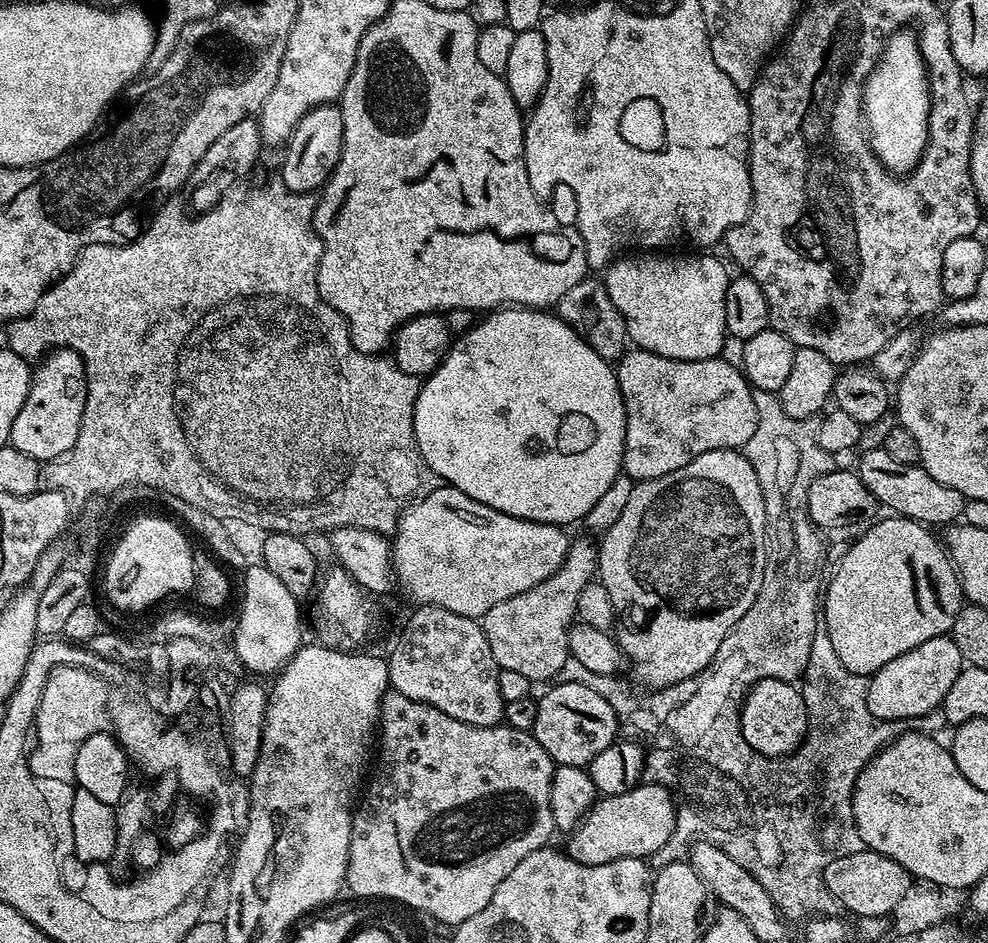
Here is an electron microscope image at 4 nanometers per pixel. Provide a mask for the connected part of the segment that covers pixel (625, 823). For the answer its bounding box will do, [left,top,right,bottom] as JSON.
[566,782,677,864]

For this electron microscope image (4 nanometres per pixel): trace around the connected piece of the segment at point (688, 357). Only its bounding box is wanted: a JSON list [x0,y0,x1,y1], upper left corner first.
[604,252,730,361]

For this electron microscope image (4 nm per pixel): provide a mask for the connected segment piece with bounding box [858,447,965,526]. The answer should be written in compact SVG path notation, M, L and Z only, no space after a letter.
M884 447L869 448L859 454L858 474L862 478L862 486L874 494L877 505L884 507L885 504L889 513L905 516L908 520L919 520L925 526L951 526L963 517L964 496L951 486L942 486L942 482L930 478L930 474L926 474L926 470L919 464L894 462Z

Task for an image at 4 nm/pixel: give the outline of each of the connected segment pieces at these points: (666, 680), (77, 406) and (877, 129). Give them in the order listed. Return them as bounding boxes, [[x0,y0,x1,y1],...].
[[598,448,766,690],[8,348,88,462],[862,30,932,174]]

